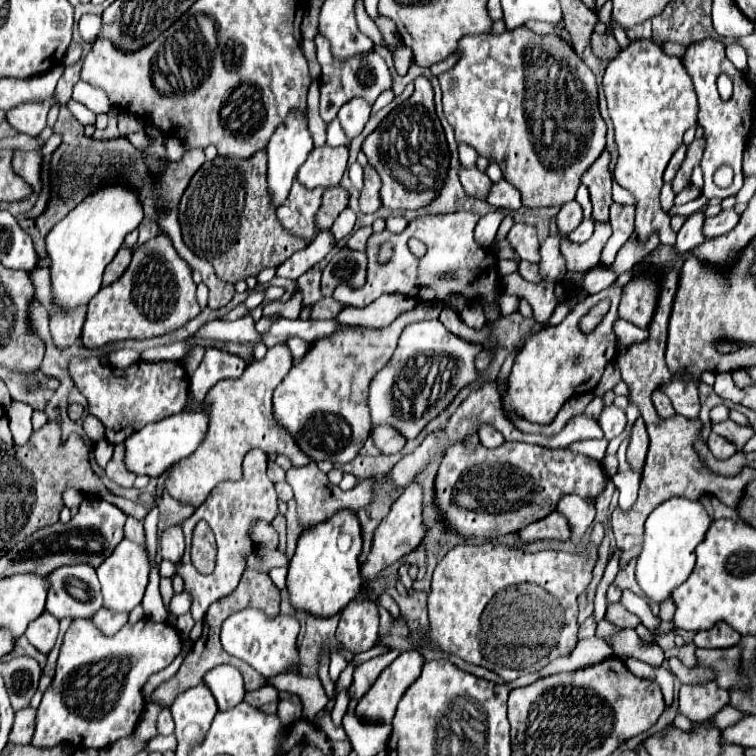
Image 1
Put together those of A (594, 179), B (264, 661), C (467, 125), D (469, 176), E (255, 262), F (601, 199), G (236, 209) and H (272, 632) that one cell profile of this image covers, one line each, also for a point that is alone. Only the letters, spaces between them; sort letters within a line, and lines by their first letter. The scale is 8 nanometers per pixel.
A F
B H
C
D
E G

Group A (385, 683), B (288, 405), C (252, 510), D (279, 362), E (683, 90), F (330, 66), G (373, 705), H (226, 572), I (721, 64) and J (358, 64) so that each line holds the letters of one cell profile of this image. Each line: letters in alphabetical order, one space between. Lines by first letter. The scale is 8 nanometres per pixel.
A G
B
C H
D
E
F J
I

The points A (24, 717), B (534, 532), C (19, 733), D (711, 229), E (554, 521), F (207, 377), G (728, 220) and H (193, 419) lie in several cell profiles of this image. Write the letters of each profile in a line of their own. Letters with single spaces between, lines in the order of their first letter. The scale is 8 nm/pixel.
A C
B E
D G
F
H

